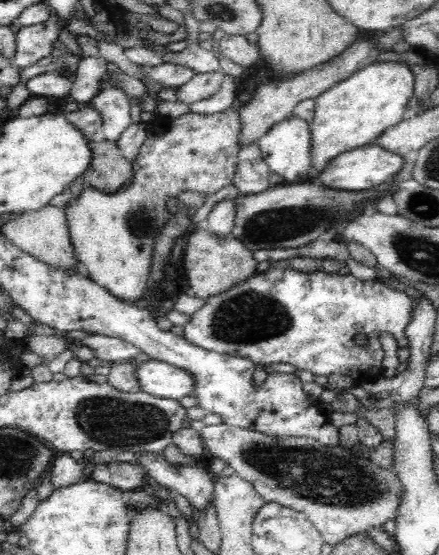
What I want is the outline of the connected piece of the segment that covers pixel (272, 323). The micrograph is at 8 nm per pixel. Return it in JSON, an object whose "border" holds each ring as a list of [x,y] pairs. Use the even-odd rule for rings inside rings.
{"border":[[[268,268],[264,272],[255,274],[252,278],[249,278],[248,281],[230,287],[227,291],[224,291],[223,294],[217,294],[215,297],[208,298],[207,303],[185,323],[182,336],[187,339],[189,343],[197,347],[205,348],[207,351],[216,351],[220,354],[229,354],[250,359],[255,362],[255,371],[258,380],[264,378],[265,366],[271,363],[291,363],[291,365],[295,365],[299,370],[304,369],[311,371],[315,376],[342,373],[343,375],[350,375],[357,382],[371,382],[374,378],[383,374],[381,361],[383,361],[384,351],[381,346],[381,341],[379,340],[379,335],[381,335],[381,333],[389,333],[389,335],[393,335],[398,342],[397,347],[408,347],[407,326],[412,322],[415,309],[416,305],[413,304],[413,300],[406,292],[389,288],[389,286],[381,284],[378,278],[362,281],[346,271],[341,273],[326,273],[320,269],[316,272],[306,273],[292,268]],[[358,333],[367,335],[367,338],[369,338],[369,343],[367,343],[367,345],[357,345],[357,343],[355,343],[354,337]]]}

